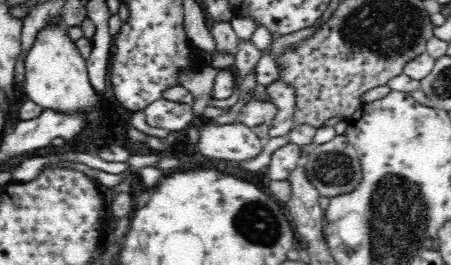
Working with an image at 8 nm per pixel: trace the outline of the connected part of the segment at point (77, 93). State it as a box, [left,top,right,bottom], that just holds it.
[24,19,107,122]

